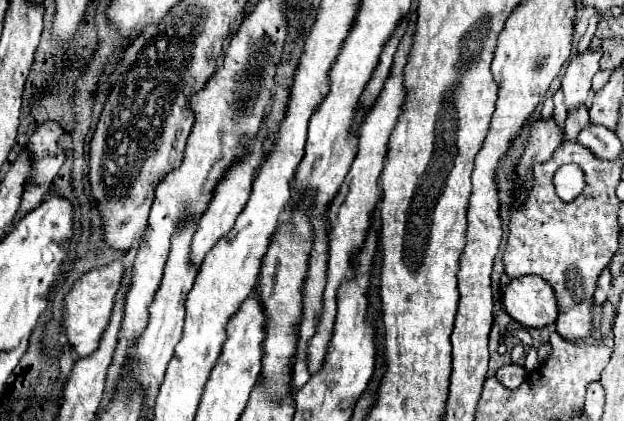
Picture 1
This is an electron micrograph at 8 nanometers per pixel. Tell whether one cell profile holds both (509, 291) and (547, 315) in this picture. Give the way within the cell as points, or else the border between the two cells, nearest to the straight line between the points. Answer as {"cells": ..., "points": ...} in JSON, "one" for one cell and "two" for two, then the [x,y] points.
{"cells":"one","points":[[539,320]]}

